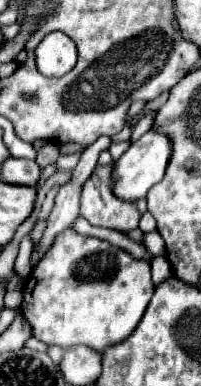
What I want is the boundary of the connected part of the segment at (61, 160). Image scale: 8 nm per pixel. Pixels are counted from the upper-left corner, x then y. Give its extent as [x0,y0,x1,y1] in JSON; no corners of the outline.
[55,154,80,170]

